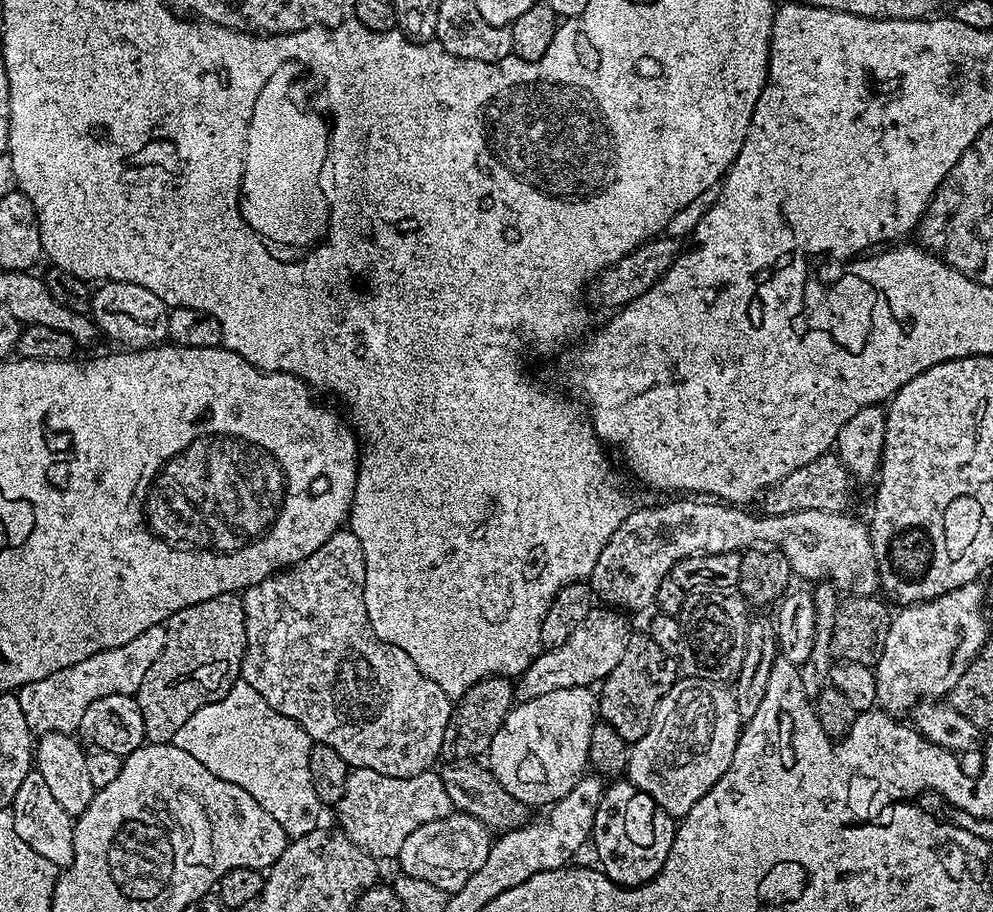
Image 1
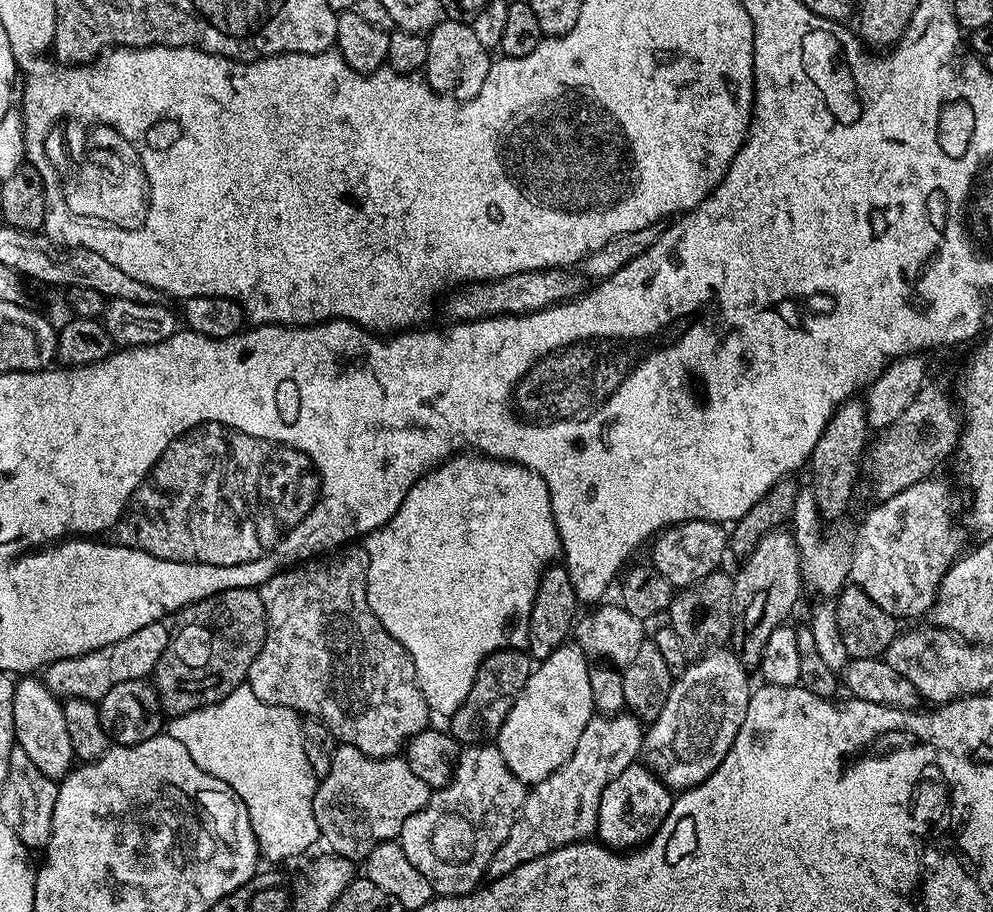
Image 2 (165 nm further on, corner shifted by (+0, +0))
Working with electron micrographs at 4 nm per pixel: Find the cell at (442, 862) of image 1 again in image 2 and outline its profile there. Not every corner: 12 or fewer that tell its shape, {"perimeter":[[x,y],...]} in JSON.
{"perimeter":[[491,743],[398,842],[436,896],[481,887],[526,785]]}

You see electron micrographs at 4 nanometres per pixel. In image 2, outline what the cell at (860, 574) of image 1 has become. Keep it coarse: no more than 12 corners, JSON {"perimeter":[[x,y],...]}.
{"perimeter":[[936,479],[873,503],[851,583],[886,614],[935,604],[962,552]]}

